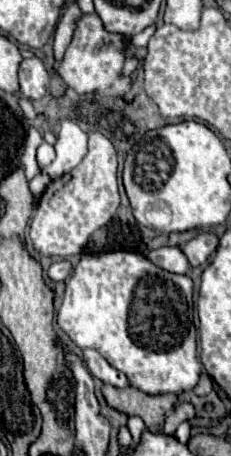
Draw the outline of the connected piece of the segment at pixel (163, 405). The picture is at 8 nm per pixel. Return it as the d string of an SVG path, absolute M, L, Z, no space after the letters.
M104 385L102 393L110 407L114 407L126 415L142 417L150 431L162 431L166 411L172 409L178 401L178 395L144 395L144 391L140 391L132 385L128 385L124 389Z

